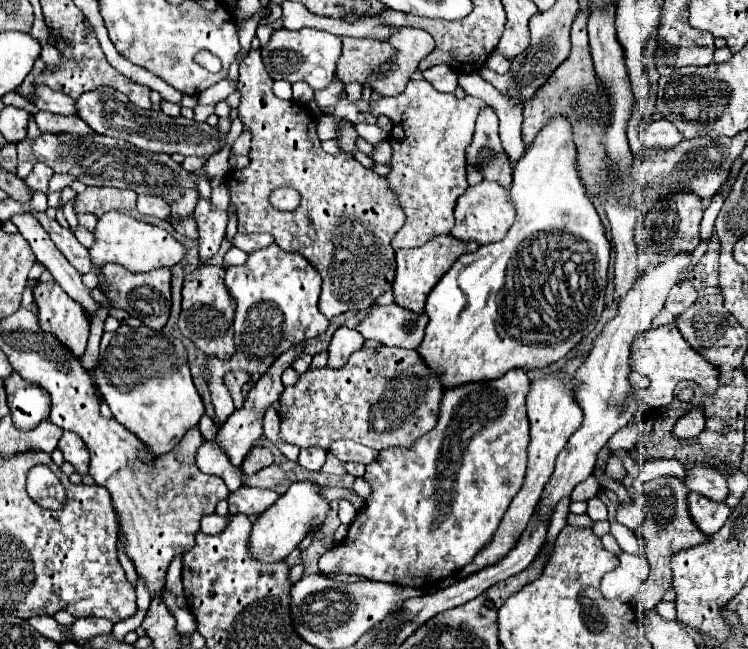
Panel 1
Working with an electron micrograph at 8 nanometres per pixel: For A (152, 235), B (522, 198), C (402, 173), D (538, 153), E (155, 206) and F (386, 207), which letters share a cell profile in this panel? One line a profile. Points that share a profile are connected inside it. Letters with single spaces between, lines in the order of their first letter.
A
B D
C
E
F

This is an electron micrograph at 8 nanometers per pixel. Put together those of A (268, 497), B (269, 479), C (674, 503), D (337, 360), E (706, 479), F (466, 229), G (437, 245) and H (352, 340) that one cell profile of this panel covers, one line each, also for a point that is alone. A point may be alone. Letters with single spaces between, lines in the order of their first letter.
A
B
C
D H
E
F
G

